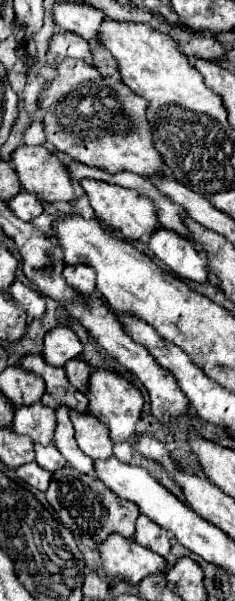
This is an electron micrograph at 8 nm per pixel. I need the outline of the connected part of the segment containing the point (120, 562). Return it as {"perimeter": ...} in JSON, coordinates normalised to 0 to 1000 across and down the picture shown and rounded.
{"perimeter":[[[472,889],[455,902],[421,908],[421,918],[455,958],[540,972],[591,972],[609,962],[694,955],[711,945],[711,932],[694,925],[506,889]]]}

